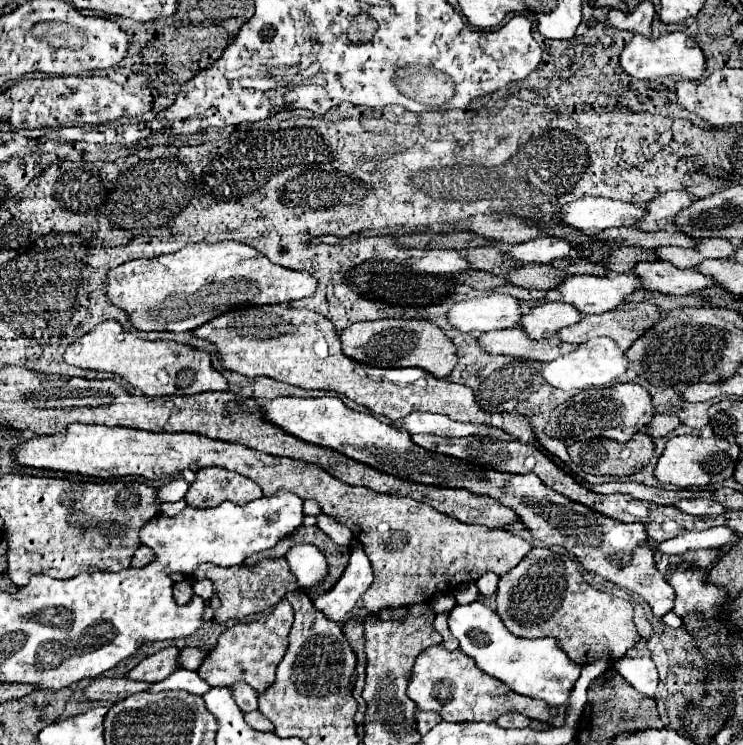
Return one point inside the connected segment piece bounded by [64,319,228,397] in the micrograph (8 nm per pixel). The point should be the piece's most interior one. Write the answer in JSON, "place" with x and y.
{"place":[157,367]}

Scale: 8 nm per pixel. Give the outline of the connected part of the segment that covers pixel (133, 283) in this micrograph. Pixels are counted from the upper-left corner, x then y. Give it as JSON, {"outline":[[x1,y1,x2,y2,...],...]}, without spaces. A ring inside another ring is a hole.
{"outline":[[240,241,190,243,176,253,134,259,108,271,108,297,124,309,142,331,196,329,212,317,244,305,276,305,312,297,316,279,310,273,284,269,258,249]]}

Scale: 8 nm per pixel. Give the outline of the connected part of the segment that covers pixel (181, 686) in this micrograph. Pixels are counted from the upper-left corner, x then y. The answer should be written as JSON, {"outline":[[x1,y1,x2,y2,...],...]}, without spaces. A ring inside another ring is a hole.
{"outline":[[182,669,182,671,176,671,174,675,170,675,170,677,165,680,152,684,148,691,158,693,166,690,185,690,202,697,202,695,206,695,210,689,212,689,212,687,208,687,208,681,200,679,196,671]]}

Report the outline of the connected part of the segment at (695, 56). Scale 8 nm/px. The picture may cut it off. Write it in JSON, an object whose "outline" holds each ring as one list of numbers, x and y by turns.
{"outline":[[666,33,658,39,634,35,632,41,620,53,620,67,624,73,636,79,656,79,662,75,678,75,682,79,700,79,704,73,704,55,696,47,694,39,686,33]]}

